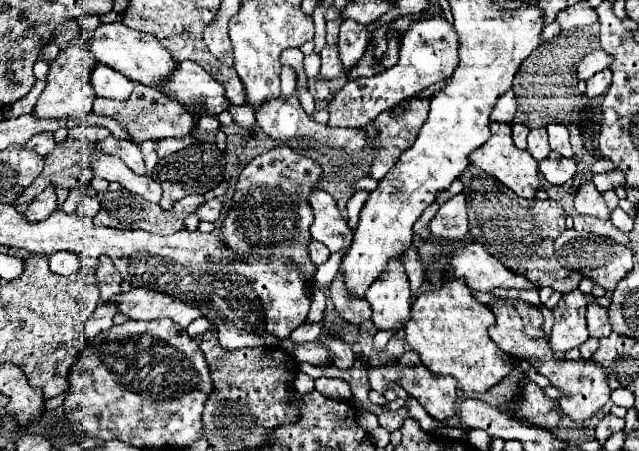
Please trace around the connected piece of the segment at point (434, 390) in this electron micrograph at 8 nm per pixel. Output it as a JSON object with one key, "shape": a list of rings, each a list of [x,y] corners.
{"shape":[[[406,351],[400,361],[394,361],[394,363],[382,365],[382,367],[372,367],[368,377],[370,377],[370,387],[376,389],[378,393],[386,391],[388,381],[398,383],[400,387],[404,387],[408,391],[408,395],[418,399],[422,403],[422,407],[428,411],[428,415],[434,419],[446,419],[446,417],[456,415],[456,411],[458,411],[458,407],[456,407],[456,379],[430,373],[430,369],[426,369],[426,365],[420,361],[420,357],[414,351]]]}

